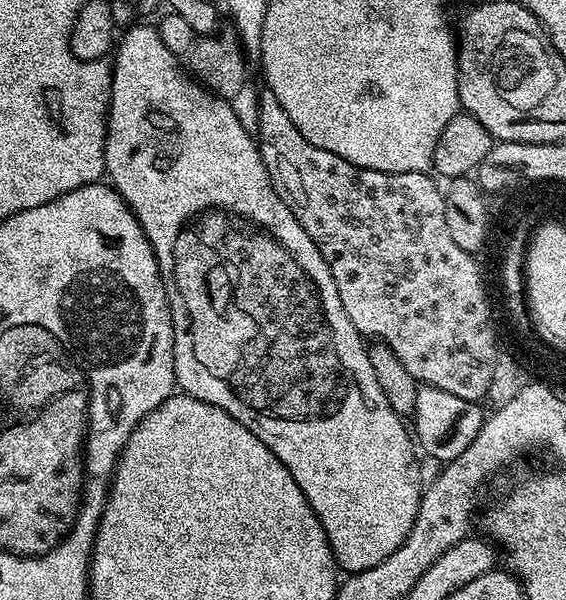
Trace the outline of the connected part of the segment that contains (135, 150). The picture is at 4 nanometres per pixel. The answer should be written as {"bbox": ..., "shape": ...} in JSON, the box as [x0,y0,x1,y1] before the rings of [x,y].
{"bbox":[104,25,424,572],"shape":[[[153,25],[134,26],[123,38],[121,35],[117,39],[112,54],[114,75],[110,85],[110,113],[106,115],[104,148],[105,177],[126,201],[130,211],[138,217],[144,236],[152,244],[158,270],[164,280],[174,329],[174,381],[181,393],[190,394],[196,400],[204,400],[228,412],[228,416],[240,420],[240,424],[244,424],[244,428],[248,428],[256,440],[265,444],[277,456],[280,464],[288,468],[292,480],[296,480],[300,492],[304,492],[312,512],[316,512],[334,553],[334,561],[346,572],[367,570],[380,564],[380,560],[392,556],[392,552],[404,544],[416,520],[424,486],[420,481],[420,458],[411,431],[407,423],[406,426],[402,423],[405,421],[394,411],[392,404],[388,404],[380,384],[376,384],[367,343],[352,320],[348,320],[348,312],[344,312],[344,304],[340,304],[340,292],[336,292],[336,280],[332,280],[332,272],[324,256],[320,256],[316,244],[312,244],[312,236],[300,228],[288,204],[280,200],[258,151],[255,135],[244,132],[240,120],[236,120],[233,105],[227,99],[218,98],[195,81],[187,67],[178,62],[181,62],[179,55],[164,48],[164,40],[160,40]]]}

